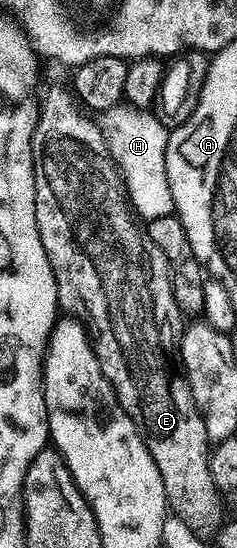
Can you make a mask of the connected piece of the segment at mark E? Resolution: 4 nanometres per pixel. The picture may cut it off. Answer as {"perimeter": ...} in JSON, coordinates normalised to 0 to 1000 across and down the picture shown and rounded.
{"perimeter":[[[211,159],[194,166],[194,175],[177,181],[177,199],[156,212],[152,237],[139,241],[131,265],[131,286],[139,290],[139,349],[143,381],[152,400],[152,418],[169,422],[169,440],[186,440],[186,462],[203,462],[203,476],[219,484],[219,498],[236,505],[236,527],[245,529],[249,562],[283,577],[308,578],[363,599],[363,609],[380,613],[380,626],[397,631],[405,651],[430,668],[439,688],[473,703],[523,754],[557,761],[557,768],[599,790],[599,803],[641,830],[641,841],[658,845],[658,856],[675,859],[675,878],[692,878],[692,900],[713,931],[738,942],[802,956],[819,965],[844,962],[899,964],[924,953],[911,925],[928,898],[907,889],[895,870],[878,863],[878,799],[865,786],[865,772],[844,754],[831,750],[827,734],[810,724],[810,710],[797,708],[797,695],[772,679],[772,668],[755,657],[755,613],[759,599],[776,589],[772,569],[751,566],[743,542],[726,535],[717,518],[717,485],[675,462],[658,440],[624,432],[603,401],[586,398],[549,363],[532,354],[532,338],[515,316],[477,286],[464,285],[460,265],[435,246],[435,234],[409,224],[397,226],[376,208],[338,193],[325,179],[291,164],[262,159]]]}

